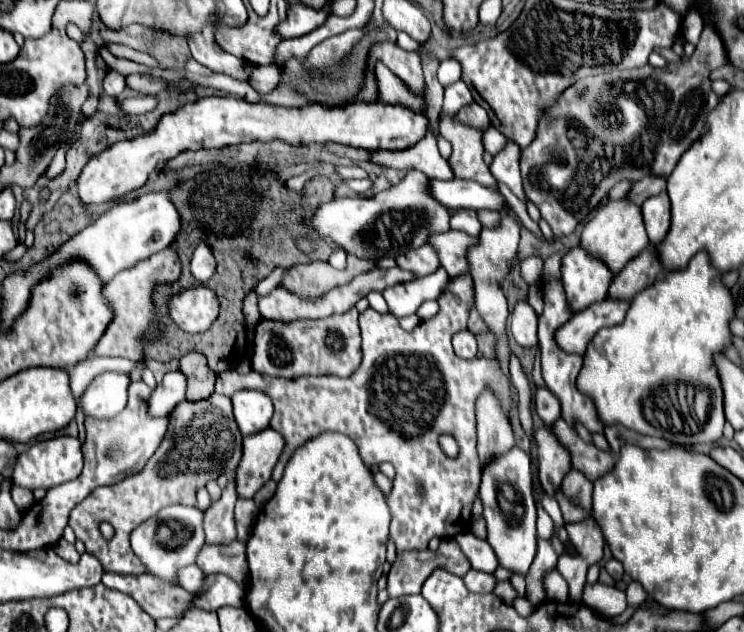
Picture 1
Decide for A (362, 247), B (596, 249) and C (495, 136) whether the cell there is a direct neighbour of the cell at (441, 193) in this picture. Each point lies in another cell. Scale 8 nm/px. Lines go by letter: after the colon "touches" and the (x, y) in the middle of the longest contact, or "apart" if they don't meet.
A: touches (433, 197)
B: apart
C: apart

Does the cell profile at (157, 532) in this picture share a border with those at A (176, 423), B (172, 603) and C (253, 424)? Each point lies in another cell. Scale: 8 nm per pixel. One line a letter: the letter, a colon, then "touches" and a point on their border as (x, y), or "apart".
A: touches (146, 520)
B: touches (160, 579)
C: apart

